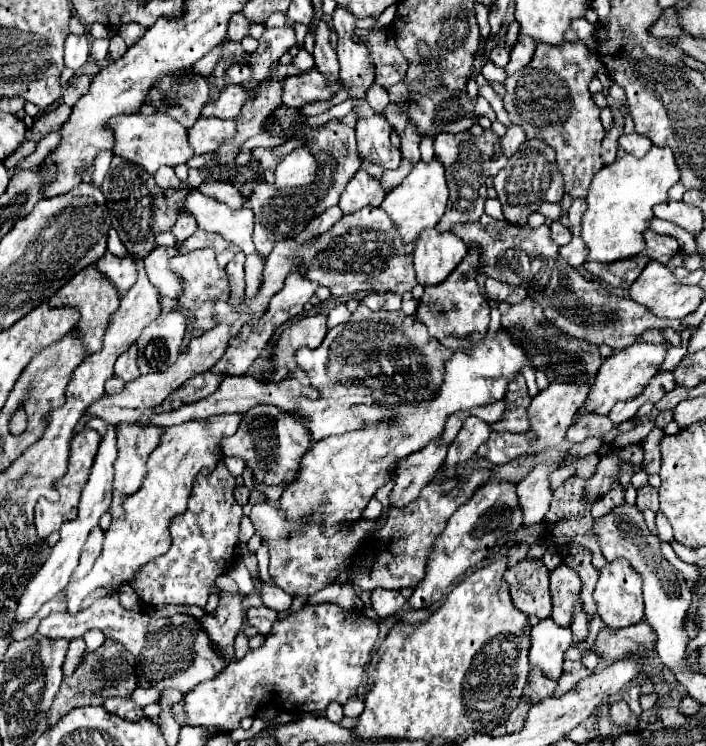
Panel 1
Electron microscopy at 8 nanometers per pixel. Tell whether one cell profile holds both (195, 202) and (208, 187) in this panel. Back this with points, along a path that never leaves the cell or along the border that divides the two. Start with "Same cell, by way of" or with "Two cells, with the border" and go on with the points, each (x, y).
Two cells, with the border (198, 189), (201, 191), (201, 194), (214, 198), (219, 202), (225, 203), (226, 205), (229, 205), (232, 209), (244, 208), (247, 204)

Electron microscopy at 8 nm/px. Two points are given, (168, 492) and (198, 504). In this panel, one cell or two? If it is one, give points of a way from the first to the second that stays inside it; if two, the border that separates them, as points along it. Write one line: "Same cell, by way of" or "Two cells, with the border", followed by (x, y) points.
Two cells, with the border (141, 567), (170, 550), (172, 544), (170, 525), (177, 516), (187, 511), (187, 504), (190, 498)

